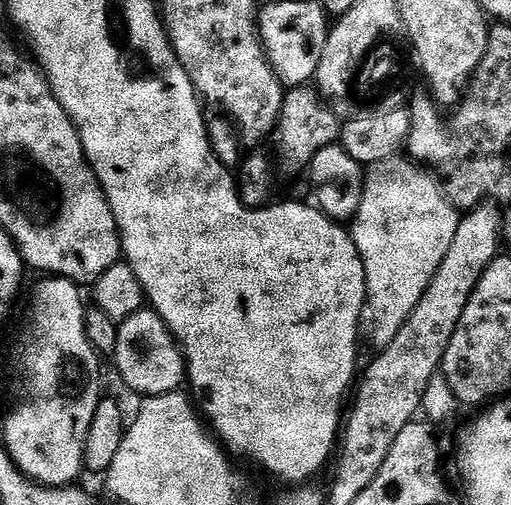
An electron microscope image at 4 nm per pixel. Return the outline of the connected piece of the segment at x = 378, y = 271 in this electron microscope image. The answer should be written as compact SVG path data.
M387 159L367 166L364 174L364 194L350 225L350 236L356 247L356 255L363 266L363 288L366 294L364 313L366 329L368 325L368 341L376 351L387 347L394 335L398 335L414 307L418 307L426 287L434 279L442 259L446 257L446 251L450 249L454 231L460 222L457 210L448 204L437 182L423 168L408 161L404 163L396 160Z

